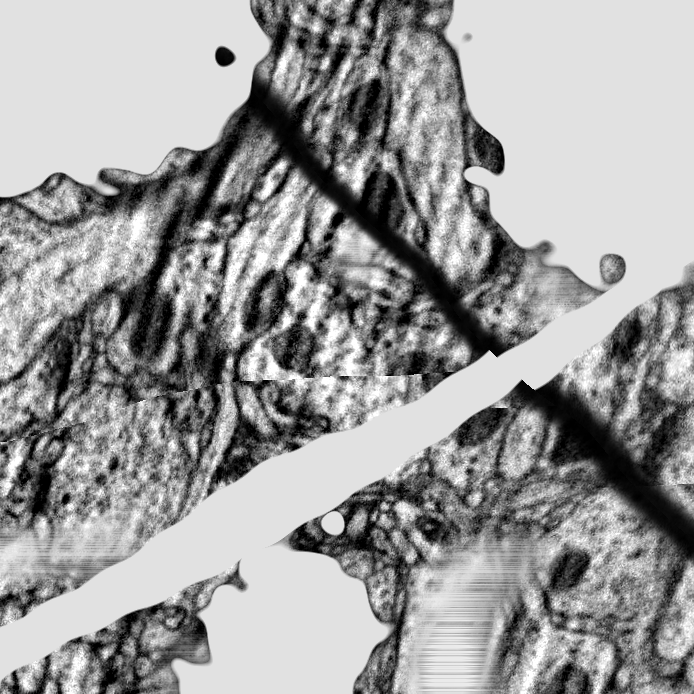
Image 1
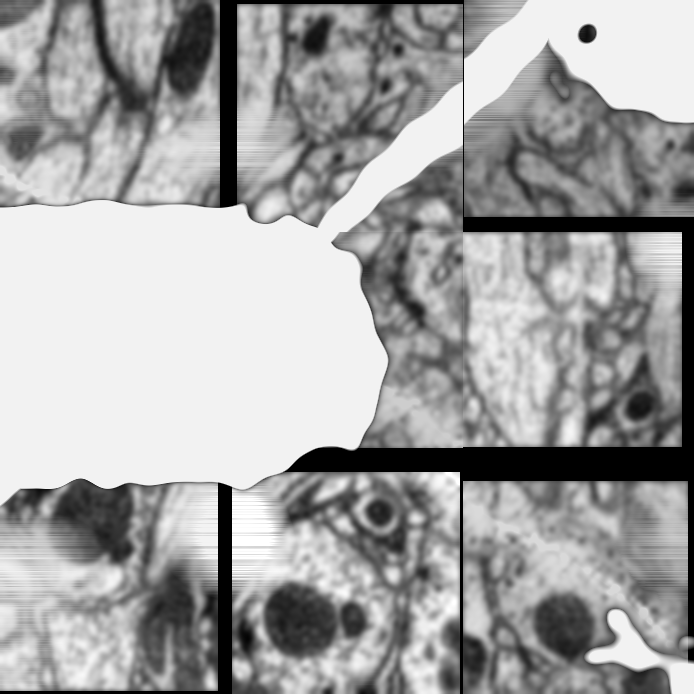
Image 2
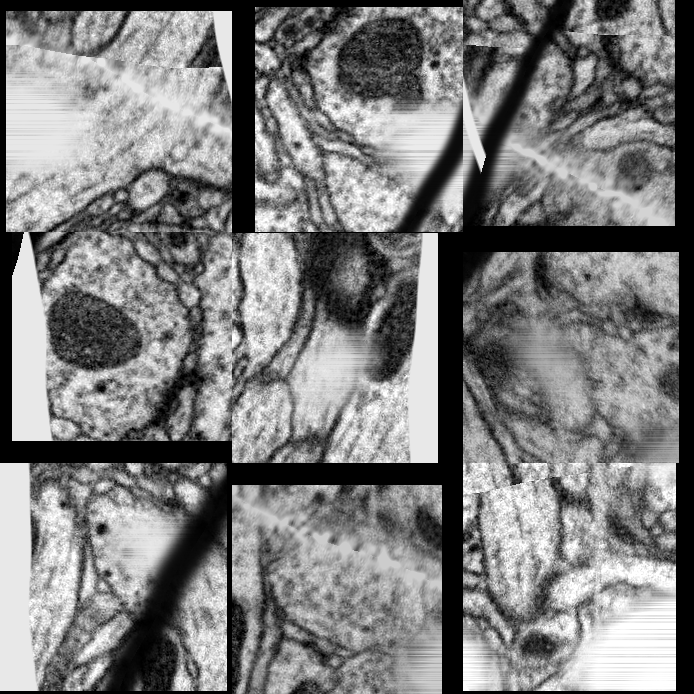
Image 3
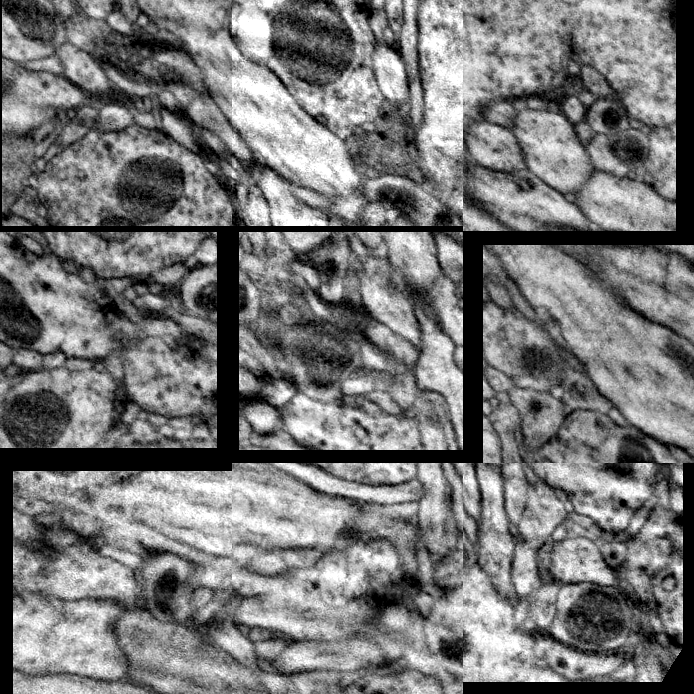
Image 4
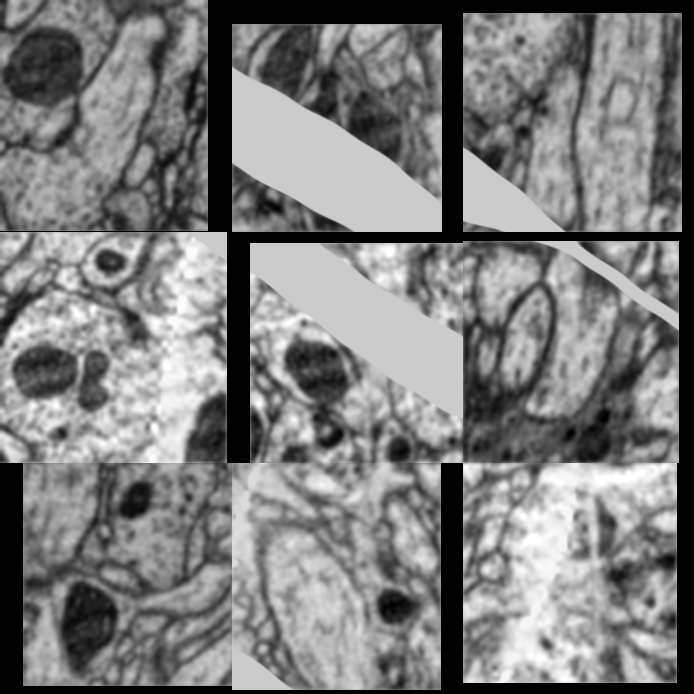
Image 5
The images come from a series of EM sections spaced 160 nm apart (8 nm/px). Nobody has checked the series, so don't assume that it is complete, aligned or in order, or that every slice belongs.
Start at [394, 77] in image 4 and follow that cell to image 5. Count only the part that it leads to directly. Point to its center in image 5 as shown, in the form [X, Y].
[28, 0]

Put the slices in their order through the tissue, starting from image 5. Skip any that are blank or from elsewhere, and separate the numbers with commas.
5, 4, 2, 3, 1

